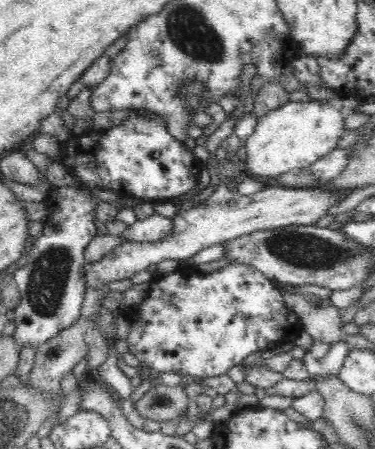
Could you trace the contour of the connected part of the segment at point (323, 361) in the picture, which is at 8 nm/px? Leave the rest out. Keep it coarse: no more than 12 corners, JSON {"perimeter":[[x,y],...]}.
{"perimeter":[[346,335],[336,344],[314,341],[304,365],[312,378],[338,376],[350,353]]}

